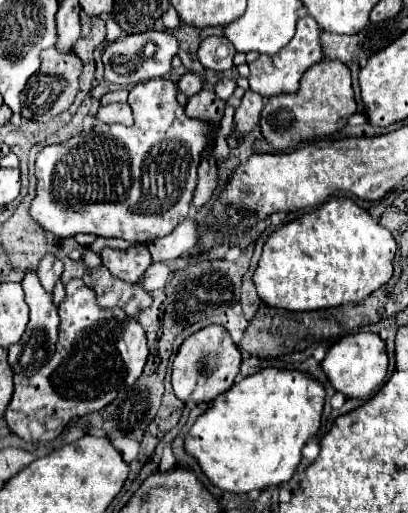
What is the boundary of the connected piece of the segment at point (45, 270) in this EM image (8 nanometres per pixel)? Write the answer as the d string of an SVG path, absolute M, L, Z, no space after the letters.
M48 253L48 255L40 261L40 265L38 265L38 269L36 269L36 275L38 275L38 279L40 279L40 285L44 285L44 289L48 289L48 293L52 293L52 291L54 291L54 285L60 281L62 263L60 263L52 253Z

